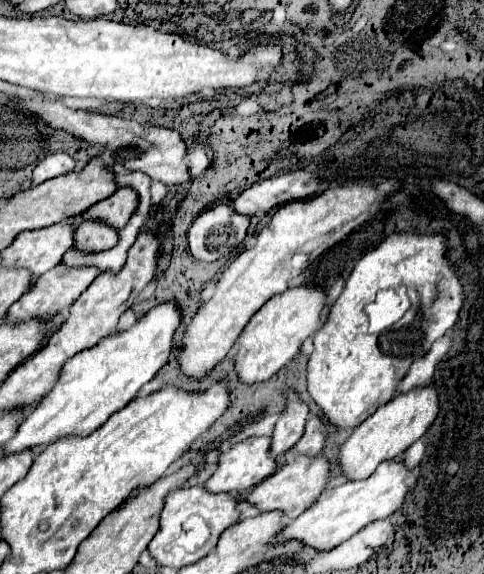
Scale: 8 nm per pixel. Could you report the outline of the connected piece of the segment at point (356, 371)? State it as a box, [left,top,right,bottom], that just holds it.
[308,232,464,430]

